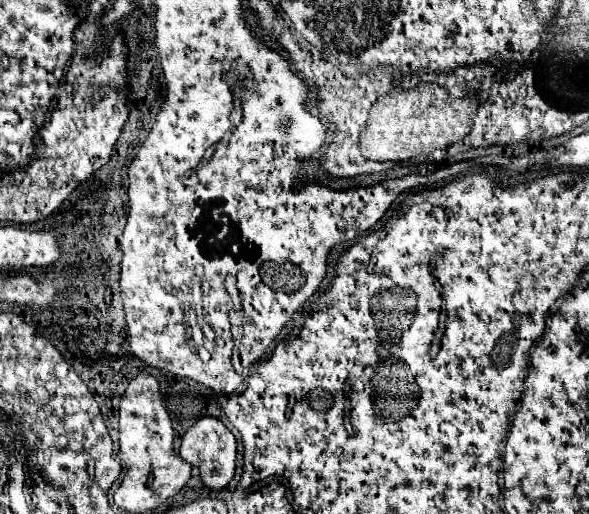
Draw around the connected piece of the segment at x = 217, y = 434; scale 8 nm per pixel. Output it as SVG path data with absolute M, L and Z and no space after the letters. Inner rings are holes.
M203 417L193 427L187 429L181 441L181 457L199 469L199 477L211 489L223 489L235 475L235 455L237 455L237 441L235 435L217 419L217 417Z

